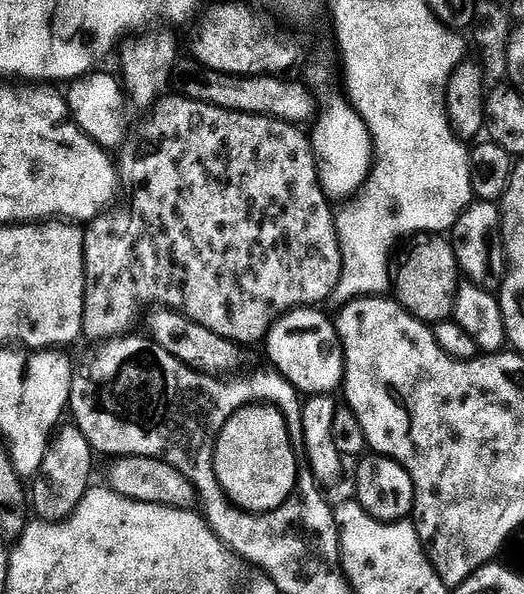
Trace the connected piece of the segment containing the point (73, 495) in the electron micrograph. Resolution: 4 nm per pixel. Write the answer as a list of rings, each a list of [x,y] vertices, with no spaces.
[[[75,424],[63,425],[51,439],[44,462],[33,479],[30,488],[30,504],[35,517],[44,522],[67,520],[80,504],[92,485],[92,458],[94,451],[81,430]]]

